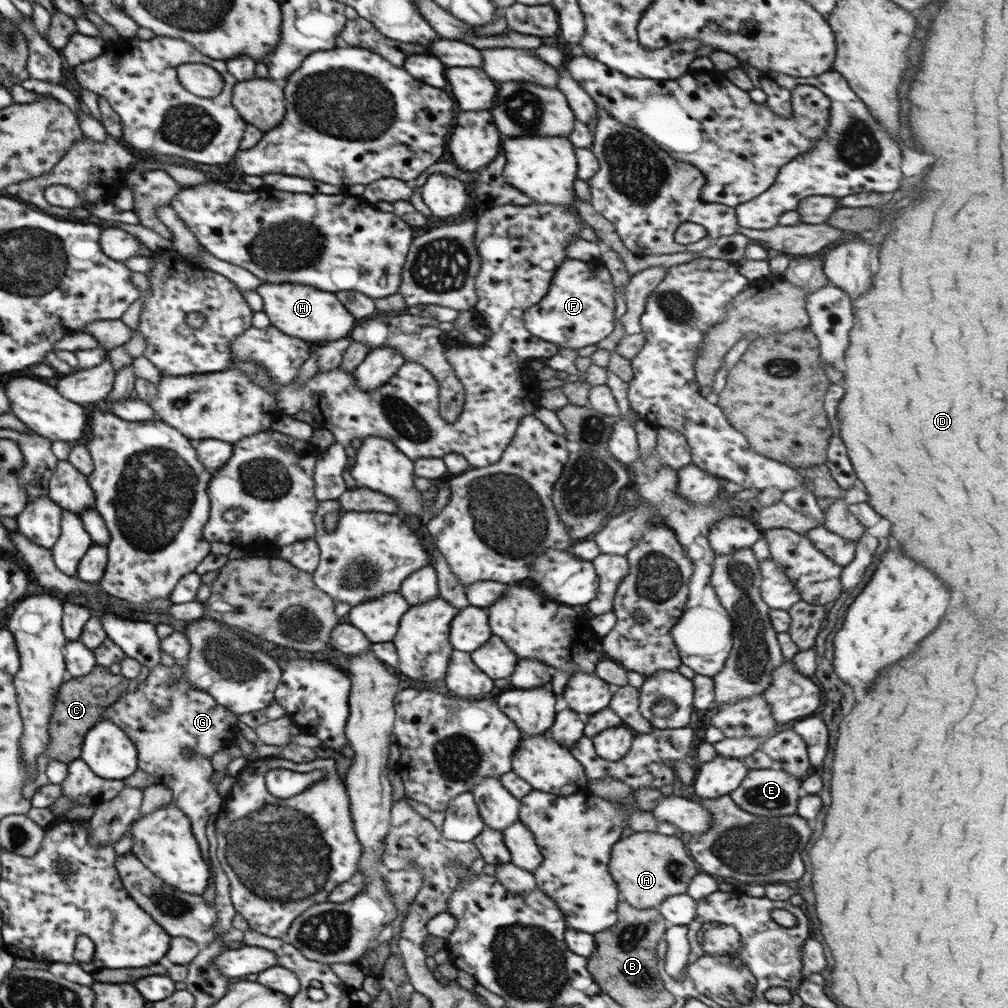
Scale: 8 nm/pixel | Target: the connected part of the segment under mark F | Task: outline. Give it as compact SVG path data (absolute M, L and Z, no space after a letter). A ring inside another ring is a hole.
M563 259L551 277L548 291L541 300L523 311L522 319L529 336L540 338L555 347L578 350L597 344L613 330L614 286L605 265L599 259L589 261Z

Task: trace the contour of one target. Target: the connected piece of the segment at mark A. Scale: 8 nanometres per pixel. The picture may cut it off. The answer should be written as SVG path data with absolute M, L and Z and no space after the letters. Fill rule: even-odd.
M635 832L619 840L611 848L609 874L615 880L619 894L623 894L623 900L629 906L637 910L653 909L668 896L683 894L687 890L687 884L690 883L697 870L695 865L696 863L687 856L683 842L679 838L661 836L657 832ZM676 866L681 868L681 874L677 876L673 874Z

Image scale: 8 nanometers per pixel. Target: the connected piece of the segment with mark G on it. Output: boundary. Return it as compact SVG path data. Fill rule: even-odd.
M184 659L175 661L172 666L164 666L156 664L149 672L146 678L137 685L135 692L123 692L121 698L117 702L104 709L104 716L107 716L113 724L117 725L133 743L136 748L136 765L139 770L154 776L163 786L167 786L171 791L172 801L174 805L185 813L189 819L191 833L193 839L199 847L201 858L209 867L209 874L213 874L213 869L209 864L211 860L208 858L208 840L204 829L210 814L218 812L222 806L223 798L217 794L217 783L211 782L209 778L213 774L211 766L212 754L223 748L225 740L233 740L236 738L237 715L217 704L207 692L198 691L197 688L191 688L184 679ZM170 674L177 679L177 682L171 682ZM189 748L196 752L193 757L183 757L181 750Z

